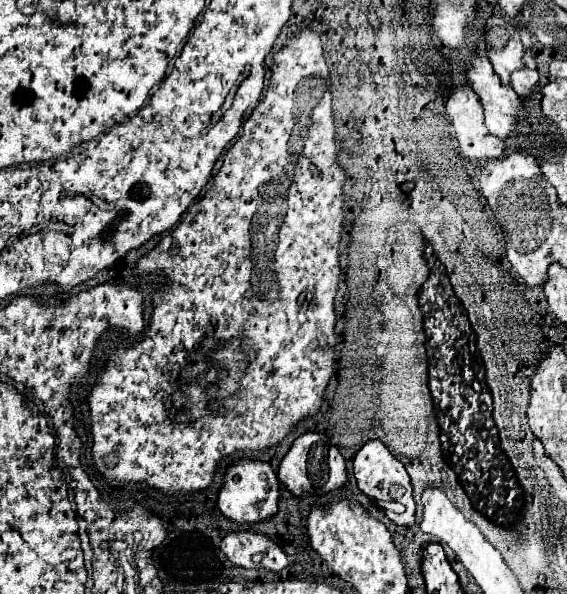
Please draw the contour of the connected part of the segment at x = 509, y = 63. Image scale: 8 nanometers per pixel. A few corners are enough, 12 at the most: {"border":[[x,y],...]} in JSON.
{"border":[[503,16],[485,24],[485,50],[501,84],[521,68],[525,48]]}

